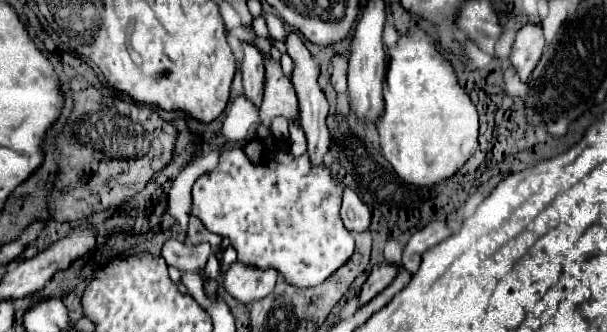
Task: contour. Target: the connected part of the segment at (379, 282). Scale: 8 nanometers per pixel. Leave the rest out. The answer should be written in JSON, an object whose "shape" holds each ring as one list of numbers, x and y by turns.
{"shape":[[392,262,392,264,380,264,380,266,374,266,368,274,368,280,364,282,362,286,362,292,360,292,360,304,366,304,368,300,372,300,378,292,382,292,394,278,396,278,396,272,400,270,400,264]]}

